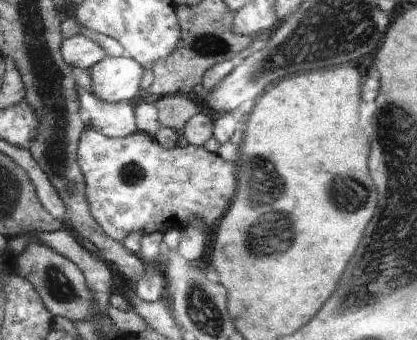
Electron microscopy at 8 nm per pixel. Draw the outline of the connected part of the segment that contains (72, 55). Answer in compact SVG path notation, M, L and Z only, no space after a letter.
M76 34L61 41L63 60L74 67L89 70L107 53L93 39L82 34Z

